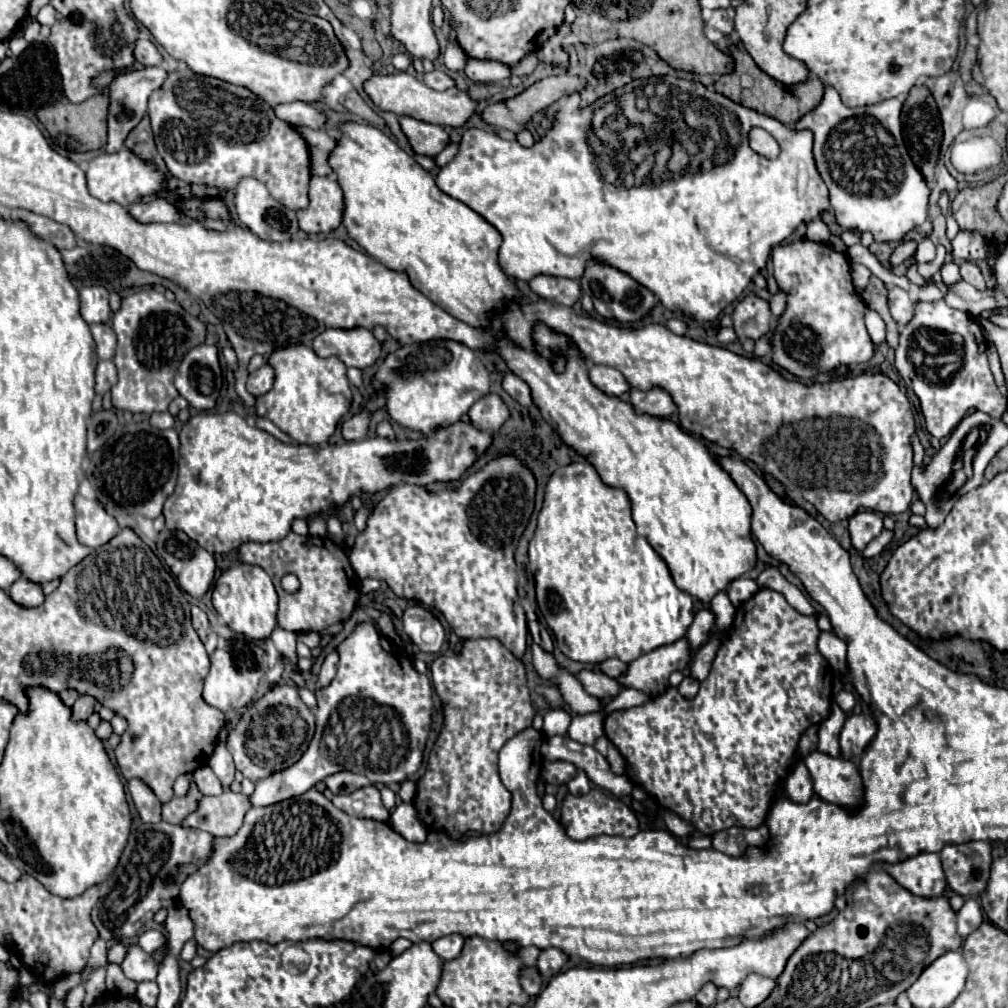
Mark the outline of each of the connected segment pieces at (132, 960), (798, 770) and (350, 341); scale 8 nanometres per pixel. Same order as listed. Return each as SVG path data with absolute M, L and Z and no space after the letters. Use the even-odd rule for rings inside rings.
M130 944L128 946L128 956L122 962L122 970L134 982L144 982L144 980L156 980L158 964L152 958L152 954L144 952L138 944Z
M798 762L794 766L794 770L792 770L792 774L788 776L788 780L786 780L786 796L792 802L798 802L798 804L804 804L814 796L812 778L810 778L804 762Z
M328 328L328 330L324 330L322 334L318 334L314 338L312 348L314 348L314 352L318 356L324 356L324 358L326 356L338 356L348 368L354 366L354 368L364 370L364 368L372 366L378 360L380 350L382 350L382 344L366 328L350 328L350 330L344 330L344 328Z

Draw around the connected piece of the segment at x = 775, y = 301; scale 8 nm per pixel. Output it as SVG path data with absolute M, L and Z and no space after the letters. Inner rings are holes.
M776 292L774 296L772 296L772 300L770 300L770 306L772 306L772 314L774 314L774 318L778 318L778 316L782 316L782 312L786 310L786 294L784 292Z

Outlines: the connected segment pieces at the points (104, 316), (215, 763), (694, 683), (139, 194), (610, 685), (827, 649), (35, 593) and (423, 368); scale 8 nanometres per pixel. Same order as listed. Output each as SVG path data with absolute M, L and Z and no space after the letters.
M88 286L80 290L80 312L88 324L108 322L112 310L108 306L108 290L104 286Z
M218 742L218 746L216 746L216 750L214 750L208 766L210 766L210 768L214 770L214 774L220 778L220 782L222 782L224 788L228 788L234 781L234 772L236 772L236 770L234 770L234 762L233 759L230 758L230 752L226 750L224 742Z
M686 676L686 678L680 682L678 690L680 690L680 694L682 694L684 698L694 698L694 696L698 694L698 686L700 686L700 682L698 682L696 678Z
M128 148L109 154L103 151L104 154L96 156L88 170L86 170L86 178L88 178L88 190L92 196L96 196L102 202L118 202L122 206L130 206L136 200L144 198L144 196L152 196L158 194L164 184L166 184L166 176L164 172L160 172L152 162L146 162L142 158L138 158L134 152L130 152Z
M580 670L578 672L578 680L582 682L584 690L600 700L606 700L606 698L614 698L618 694L618 682L602 672L596 672L596 670Z
M822 632L820 640L818 640L818 650L828 660L830 668L836 674L842 676L842 674L848 672L848 664L846 664L846 642L842 642L836 634Z
M20 578L18 582L14 582L14 586L10 588L10 598L14 602L18 602L20 606L26 606L26 608L34 608L34 606L40 606L44 602L44 592L42 592L42 584L36 584L28 578Z
M430 340L402 346L390 354L376 372L374 388L388 386L388 414L410 430L420 430L424 436L438 426L458 422L470 406L490 390L490 376L482 360L468 346L454 340Z

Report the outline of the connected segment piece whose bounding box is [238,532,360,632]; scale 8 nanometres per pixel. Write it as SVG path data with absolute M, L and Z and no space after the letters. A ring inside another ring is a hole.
M290 532L280 542L246 542L238 550L240 562L256 564L264 568L278 594L278 626L290 632L310 632L310 630L322 630L336 622L346 622L356 608L358 596L360 596L360 582L358 576L354 576L354 570L348 562L348 556L340 546L336 546L330 540L316 540L310 536L298 536ZM284 574L296 574L300 578L300 590L296 594L288 594L280 588L280 578Z

